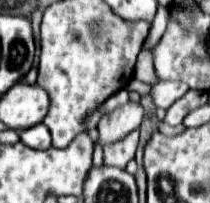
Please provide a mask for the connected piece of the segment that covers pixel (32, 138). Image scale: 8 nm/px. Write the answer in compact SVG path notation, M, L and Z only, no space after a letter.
M42 123L28 127L28 129L20 131L18 135L20 135L20 141L32 149L48 149L50 147L50 133L48 133L48 127Z

